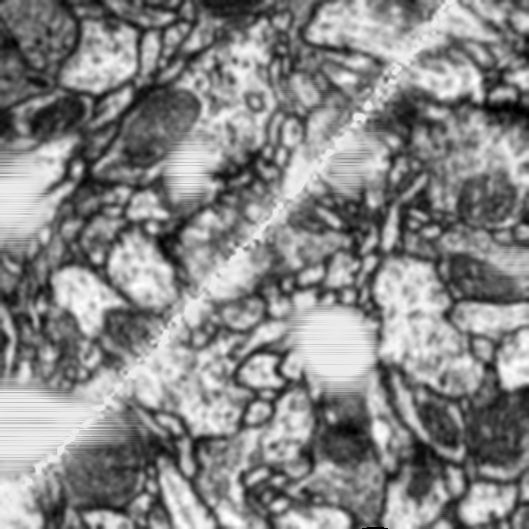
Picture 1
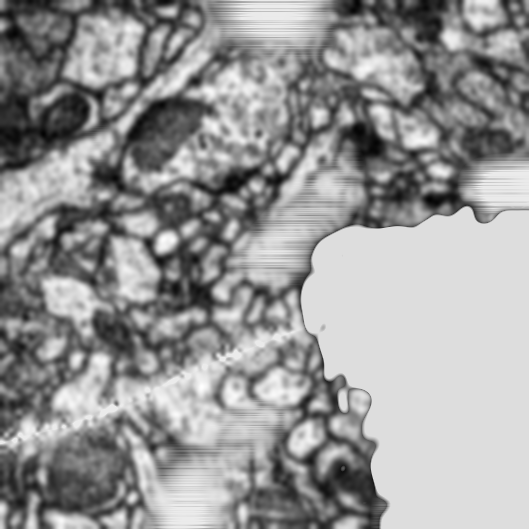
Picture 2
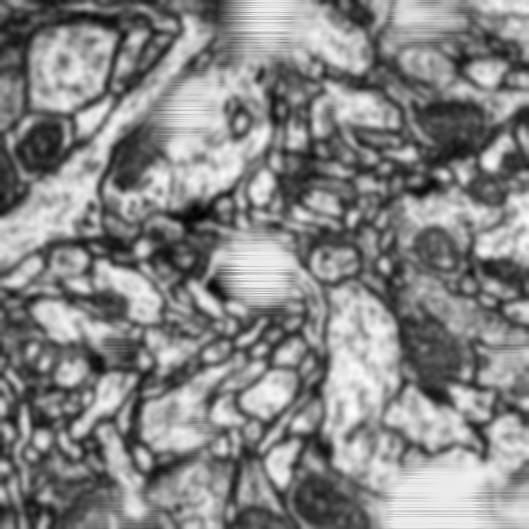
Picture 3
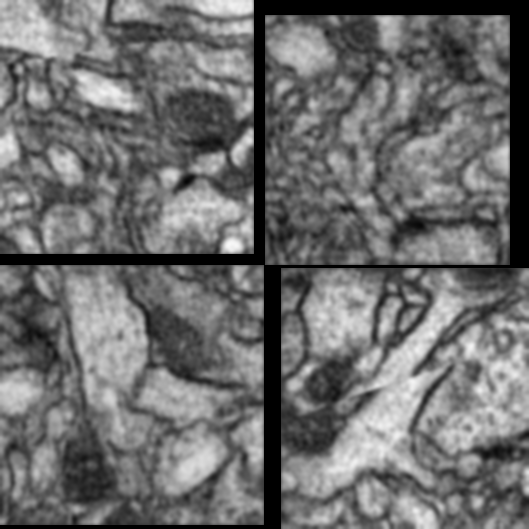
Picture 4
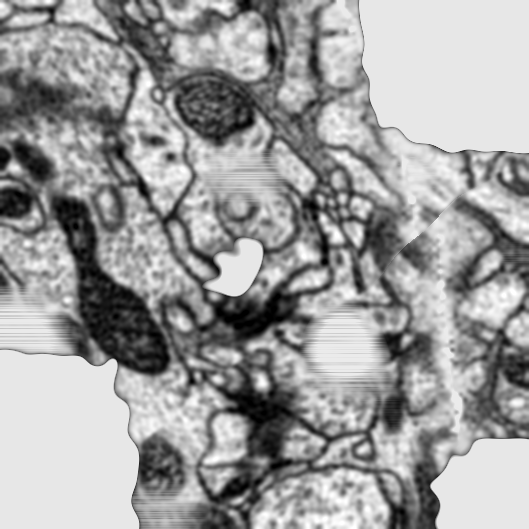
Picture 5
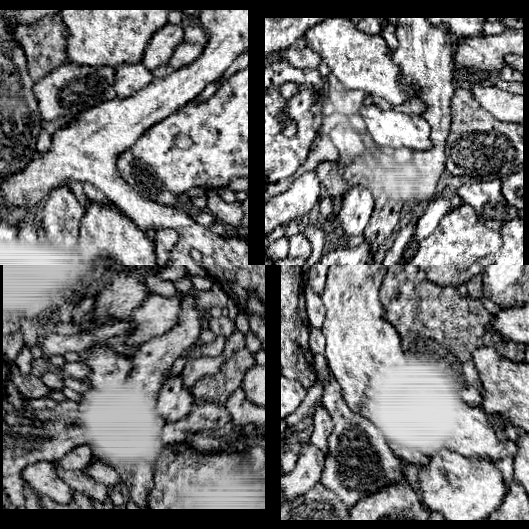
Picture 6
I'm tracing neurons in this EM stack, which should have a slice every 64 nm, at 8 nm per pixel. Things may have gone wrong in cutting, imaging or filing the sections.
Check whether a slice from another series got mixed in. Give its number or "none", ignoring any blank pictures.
5

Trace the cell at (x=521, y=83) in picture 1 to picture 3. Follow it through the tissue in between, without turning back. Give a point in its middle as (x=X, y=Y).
(x=411, y=155)

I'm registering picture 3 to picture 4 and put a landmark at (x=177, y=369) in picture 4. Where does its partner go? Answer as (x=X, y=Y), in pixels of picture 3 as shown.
(x=429, y=389)

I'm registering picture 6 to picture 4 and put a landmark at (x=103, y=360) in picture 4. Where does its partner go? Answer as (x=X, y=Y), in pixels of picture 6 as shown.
(x=360, y=378)

